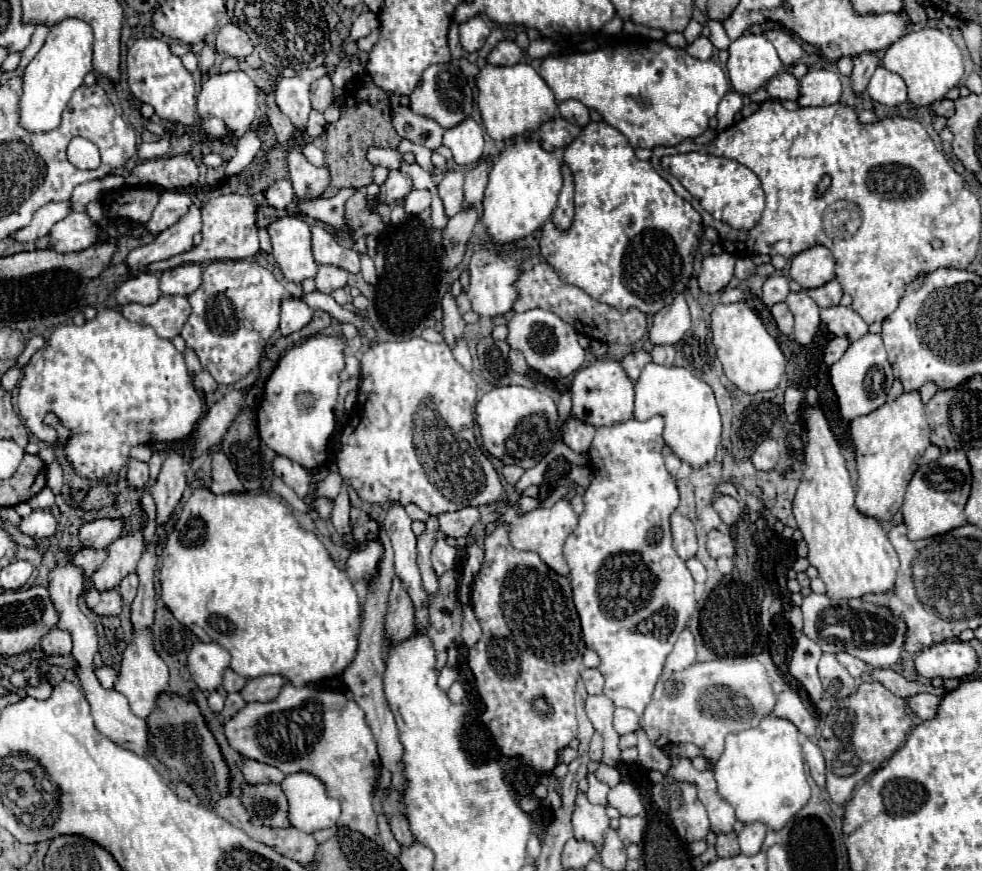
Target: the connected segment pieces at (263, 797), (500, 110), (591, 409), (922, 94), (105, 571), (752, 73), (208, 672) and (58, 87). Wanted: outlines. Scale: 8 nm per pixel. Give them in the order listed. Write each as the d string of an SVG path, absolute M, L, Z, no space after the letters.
M245 783L241 789L243 807L251 815L255 825L267 825L271 829L287 829L291 827L287 817L287 799L277 783Z
M485 63L477 73L477 107L483 117L483 125L487 133L495 141L505 141L517 135L523 135L525 131L535 131L541 123L549 121L557 113L555 97L547 83L539 77L539 73L527 65L491 65Z
M595 359L587 367L581 367L571 383L573 415L587 421L593 427L623 423L633 417L633 381L627 377L621 361Z
M927 27L911 31L895 41L883 55L883 67L899 73L909 89L909 101L915 105L931 105L945 99L947 91L957 87L963 77L963 57L955 41L941 29Z
M125 535L109 545L107 559L103 565L89 577L97 591L111 591L119 585L119 581L131 573L135 573L137 563L143 551L143 535Z
M741 35L729 45L727 73L737 93L753 93L775 77L783 63L765 35Z
M197 641L187 657L187 667L201 691L215 691L229 667L231 655L219 643Z
M65 19L55 23L45 39L45 45L27 65L23 75L23 95L19 101L21 125L27 131L51 131L59 127L61 113L67 107L73 91L83 85L85 75L93 69L93 29L81 19Z

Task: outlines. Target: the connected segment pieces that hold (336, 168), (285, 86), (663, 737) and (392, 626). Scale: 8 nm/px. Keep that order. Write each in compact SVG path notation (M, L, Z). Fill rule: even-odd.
M363 73L353 83L347 85L343 93L343 105L339 121L327 125L327 149L325 159L331 175L331 183L325 189L321 197L335 197L341 189L353 187L363 189L369 183L373 183L373 165L367 159L369 147L381 147L381 149L397 149L401 143L401 137L391 125L391 101L389 93L379 89L369 73Z
M325 64L300 71L295 77L282 77L277 85L275 103L297 129L305 129L311 111L309 85L328 73Z
M719 657L705 663L695 663L685 671L667 669L666 661L665 668L655 687L653 699L647 705L639 723L657 747L665 747L669 743L693 743L701 747L701 757L713 765L721 757L725 737L729 733L739 733L743 729L759 725L759 721L775 707L775 693L771 691L767 671L755 657Z
M399 577L393 579L389 609L385 615L385 637L401 641L411 635L415 629L415 605L411 605L411 597Z

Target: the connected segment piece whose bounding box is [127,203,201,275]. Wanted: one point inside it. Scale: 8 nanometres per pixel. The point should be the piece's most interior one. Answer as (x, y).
(179, 237)

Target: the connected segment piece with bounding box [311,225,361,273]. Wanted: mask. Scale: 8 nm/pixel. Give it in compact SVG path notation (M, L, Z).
M313 225L311 235L313 235L313 255L319 265L337 265L351 273L361 271L359 253L339 247L333 235L323 225Z

